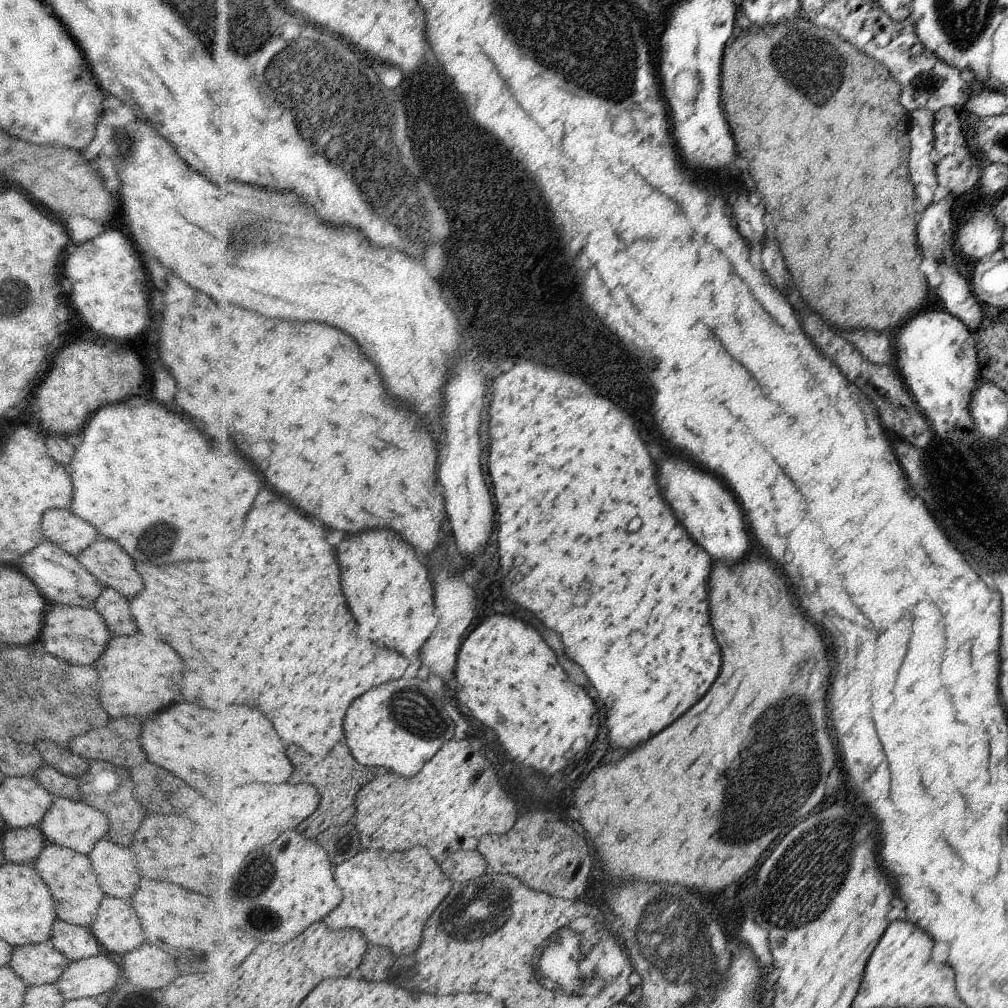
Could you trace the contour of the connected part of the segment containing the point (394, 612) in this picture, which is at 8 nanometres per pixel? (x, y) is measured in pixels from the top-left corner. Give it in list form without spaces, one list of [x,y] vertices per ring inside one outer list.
[[[366,532],[366,536],[352,536],[340,546],[340,562],[344,568],[344,588],[348,602],[358,618],[360,639],[386,644],[404,656],[420,656],[440,618],[436,616],[436,588],[428,566],[420,560],[416,548],[396,532]]]

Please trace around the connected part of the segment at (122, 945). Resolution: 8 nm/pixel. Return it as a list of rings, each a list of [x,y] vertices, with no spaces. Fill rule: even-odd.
[[[108,896],[101,900],[90,930],[103,951],[125,955],[146,941],[146,935],[129,900]]]

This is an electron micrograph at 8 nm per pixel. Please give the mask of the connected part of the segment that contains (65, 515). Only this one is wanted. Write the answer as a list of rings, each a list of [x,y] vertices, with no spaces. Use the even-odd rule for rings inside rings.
[[[69,508],[49,509],[42,520],[42,539],[58,544],[66,554],[79,554],[97,540],[98,529],[76,516]]]

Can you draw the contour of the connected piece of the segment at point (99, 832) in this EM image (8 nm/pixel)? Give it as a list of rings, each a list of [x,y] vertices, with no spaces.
[[[62,797],[54,799],[38,827],[47,843],[70,847],[76,852],[89,855],[96,843],[107,836],[109,820],[106,814],[96,807]]]

